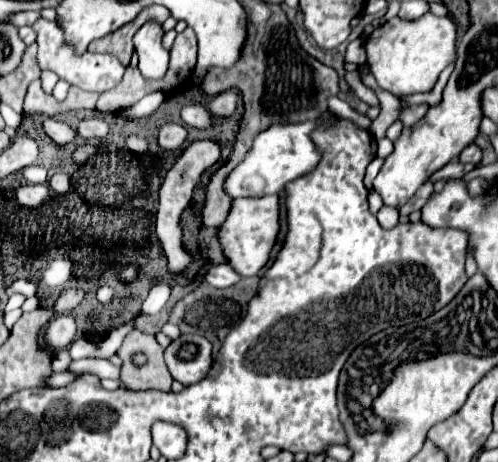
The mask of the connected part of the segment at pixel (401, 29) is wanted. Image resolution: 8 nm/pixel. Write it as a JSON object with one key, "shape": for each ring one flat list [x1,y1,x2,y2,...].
{"shape":[[430,12,412,22,390,18,366,40,366,54,366,66,380,88,390,90,394,96,428,92,434,88,440,72,456,56,456,26,448,16,440,18]]}

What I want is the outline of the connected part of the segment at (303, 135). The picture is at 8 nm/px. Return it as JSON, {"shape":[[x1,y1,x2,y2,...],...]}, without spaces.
{"shape":[[316,120,300,122,300,124,282,124,282,126,276,124,260,132,254,140,252,150,226,178,224,190,234,198,258,198,258,196,282,192,284,184,288,184,290,180,310,174,318,166,318,160,322,160,322,152,312,140,312,132,320,124,322,122]]}

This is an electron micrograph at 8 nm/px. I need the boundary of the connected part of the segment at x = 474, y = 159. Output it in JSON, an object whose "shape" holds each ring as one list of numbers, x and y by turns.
{"shape":[[470,144,470,146,466,146,466,148,462,150,462,154,460,154,458,158,460,158,462,164,468,164,468,162,478,164,480,158,482,158,482,150,480,150,476,144]]}

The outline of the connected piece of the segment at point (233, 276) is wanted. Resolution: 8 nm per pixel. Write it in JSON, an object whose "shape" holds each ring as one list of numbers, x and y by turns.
{"shape":[[218,264,218,266,212,266,204,278,210,286,216,286,216,288,226,288,226,286,234,286,240,276,238,272,234,272,232,266,228,264]]}

